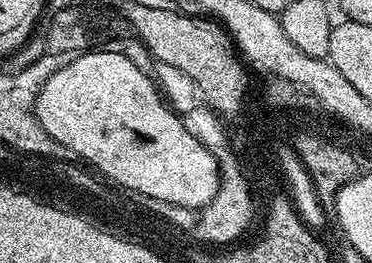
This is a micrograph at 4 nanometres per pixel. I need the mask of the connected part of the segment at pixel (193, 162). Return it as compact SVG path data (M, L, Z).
M91 50L83 54L83 56L75 56L70 65L64 66L60 70L56 70L54 74L46 82L34 100L34 116L38 120L38 124L47 131L53 139L58 143L62 143L68 148L79 161L85 162L91 169L99 168L101 175L106 180L114 180L120 187L128 190L138 191L140 194L149 196L149 198L159 199L160 202L174 203L176 206L184 206L193 210L201 210L207 204L213 201L214 196L218 192L219 170L217 158L209 152L204 146L188 134L185 129L183 117L170 106L164 99L163 93L160 91L159 85L155 83L149 75L145 76L124 53L119 50Z

